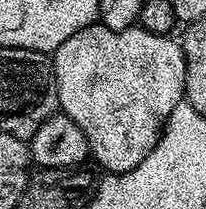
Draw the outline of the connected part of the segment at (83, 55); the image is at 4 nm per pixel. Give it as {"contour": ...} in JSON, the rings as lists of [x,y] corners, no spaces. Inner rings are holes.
{"contour":[[[94,23],[76,31],[75,35],[71,35],[71,39],[67,39],[57,50],[52,52],[51,60],[55,71],[55,79],[57,80],[57,103],[60,112],[66,113],[71,119],[75,119],[75,123],[79,123],[79,127],[83,127],[83,135],[87,135],[87,143],[89,144],[92,160],[94,162],[97,160],[102,165],[102,170],[105,173],[122,173],[123,171],[131,171],[135,167],[139,167],[139,163],[143,163],[143,159],[147,159],[147,155],[151,155],[151,151],[161,137],[161,131],[165,128],[171,111],[175,111],[175,107],[184,98],[185,52],[181,50],[180,40],[174,39],[172,41],[173,39],[172,36],[153,34],[151,31],[140,27],[113,31],[103,24]]]}

